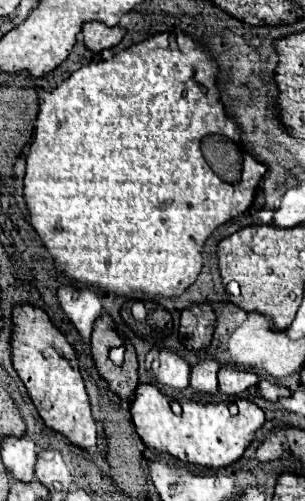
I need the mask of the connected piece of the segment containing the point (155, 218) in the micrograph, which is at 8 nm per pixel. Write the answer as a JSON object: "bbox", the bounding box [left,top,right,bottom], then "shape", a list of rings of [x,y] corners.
{"bbox":[23,34,267,298],"shape":[[[157,34],[157,36],[147,38],[141,44],[135,44],[123,52],[117,52],[109,60],[99,60],[99,62],[79,68],[63,84],[53,88],[45,100],[41,100],[41,110],[35,120],[35,136],[33,136],[31,148],[25,158],[27,168],[25,168],[25,178],[23,178],[23,198],[29,210],[29,222],[39,234],[49,254],[53,256],[53,262],[59,272],[63,272],[75,282],[89,284],[93,288],[101,288],[117,296],[143,292],[143,294],[153,294],[153,296],[159,294],[159,296],[171,298],[171,296],[179,296],[185,288],[189,288],[195,282],[203,266],[201,250],[203,250],[207,236],[217,226],[239,216],[251,206],[255,188],[267,170],[265,164],[257,162],[253,156],[247,156],[243,158],[239,182],[229,184],[229,182],[223,182],[205,162],[201,148],[199,148],[201,138],[211,132],[237,130],[235,122],[225,116],[223,104],[219,102],[219,92],[215,88],[215,76],[217,76],[217,66],[213,58],[203,48],[193,44],[193,40],[181,34]]]}

